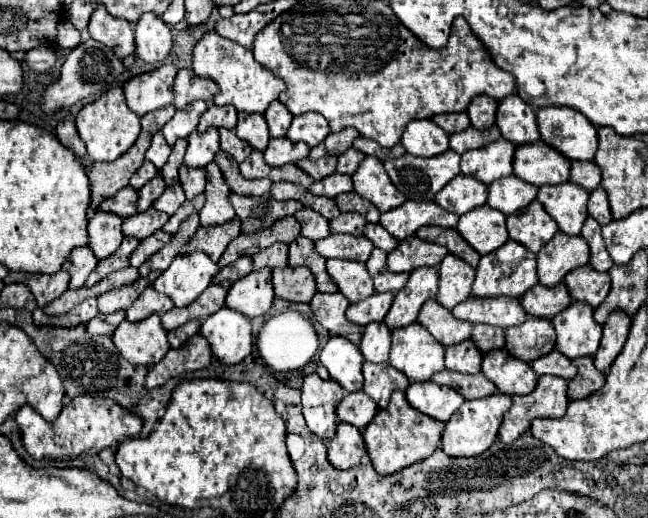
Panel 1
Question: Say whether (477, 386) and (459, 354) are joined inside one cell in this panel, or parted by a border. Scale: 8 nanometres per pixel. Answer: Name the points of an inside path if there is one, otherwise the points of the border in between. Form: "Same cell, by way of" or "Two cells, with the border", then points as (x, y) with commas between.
Two cells, with the border (445, 368), (463, 374), (478, 374), (481, 372)

